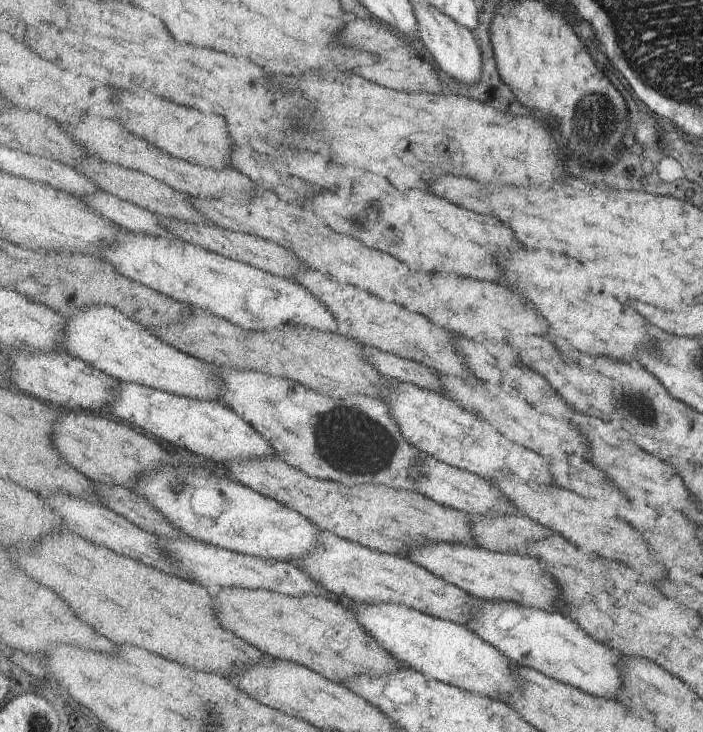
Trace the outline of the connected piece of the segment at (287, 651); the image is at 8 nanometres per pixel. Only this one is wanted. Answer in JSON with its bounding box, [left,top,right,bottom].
[214,587,405,683]

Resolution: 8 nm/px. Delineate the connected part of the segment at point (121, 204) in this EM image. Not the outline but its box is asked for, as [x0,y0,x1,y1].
[80,190,175,238]

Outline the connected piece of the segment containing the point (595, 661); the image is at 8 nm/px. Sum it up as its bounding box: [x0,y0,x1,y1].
[468,600,625,701]

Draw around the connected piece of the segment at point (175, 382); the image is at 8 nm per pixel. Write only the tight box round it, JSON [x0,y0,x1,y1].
[65,306,227,402]

